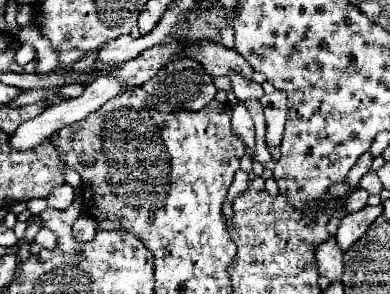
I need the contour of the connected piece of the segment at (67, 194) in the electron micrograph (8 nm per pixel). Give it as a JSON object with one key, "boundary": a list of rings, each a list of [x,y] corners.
{"boundary":[[[61,184],[47,196],[47,202],[51,208],[65,210],[73,202],[73,198],[75,198],[75,190],[69,184]]]}

